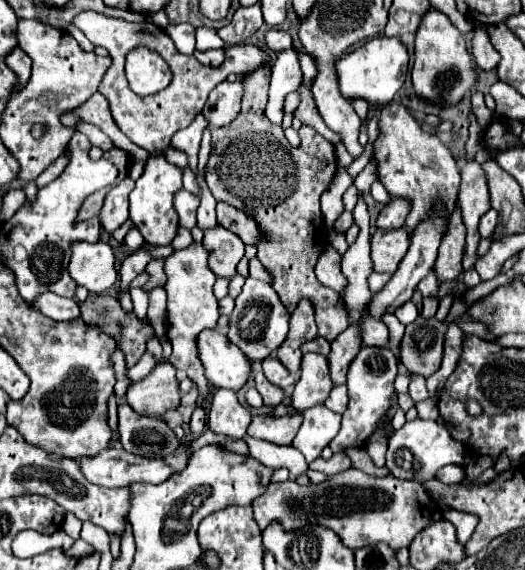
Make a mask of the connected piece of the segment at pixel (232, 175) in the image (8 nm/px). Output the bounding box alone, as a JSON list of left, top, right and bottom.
[206,63,348,343]

